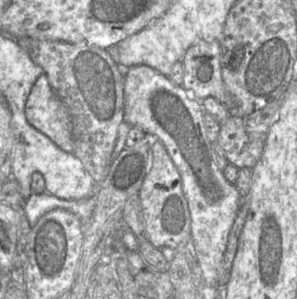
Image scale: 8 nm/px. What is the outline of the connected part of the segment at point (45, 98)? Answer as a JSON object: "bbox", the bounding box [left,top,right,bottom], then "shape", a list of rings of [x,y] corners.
{"bbox":[25,73,73,152],"shape":[[[44,73],[37,78],[28,95],[25,116],[32,127],[49,137],[60,149],[73,152],[69,111],[51,88]]]}

